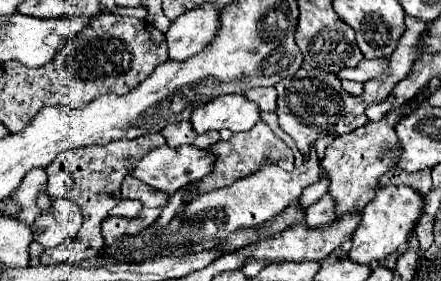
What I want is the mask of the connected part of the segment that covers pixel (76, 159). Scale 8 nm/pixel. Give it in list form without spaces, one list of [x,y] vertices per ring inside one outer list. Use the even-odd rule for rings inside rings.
[[[146,134],[136,140],[118,140],[106,146],[88,146],[78,150],[62,152],[46,170],[48,170],[48,192],[52,198],[70,198],[76,202],[80,212],[84,214],[82,228],[76,238],[58,244],[56,248],[44,250],[40,256],[42,264],[60,264],[60,262],[80,262],[86,258],[94,258],[96,252],[104,246],[104,238],[100,234],[100,224],[108,216],[108,212],[116,206],[120,198],[120,184],[124,176],[134,168],[134,164],[146,156],[150,150],[164,146],[166,140],[162,134]]]

